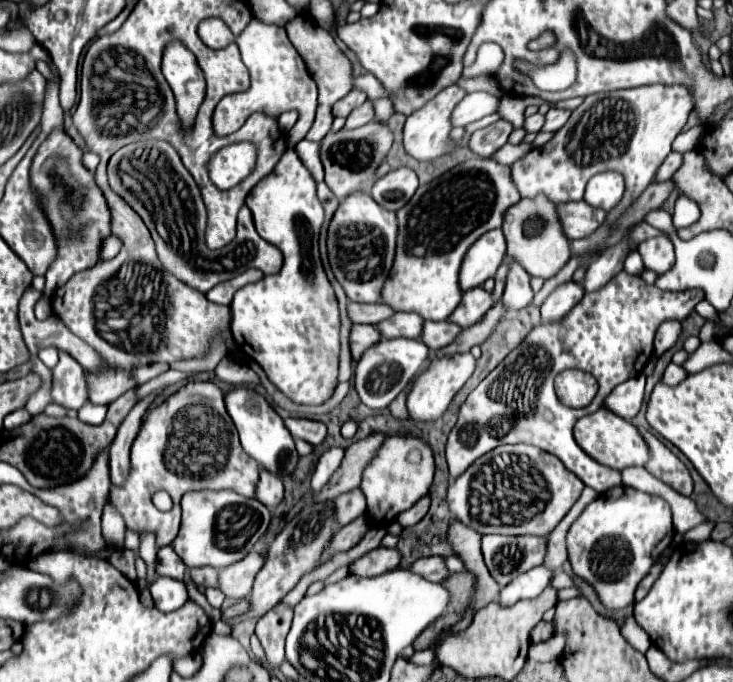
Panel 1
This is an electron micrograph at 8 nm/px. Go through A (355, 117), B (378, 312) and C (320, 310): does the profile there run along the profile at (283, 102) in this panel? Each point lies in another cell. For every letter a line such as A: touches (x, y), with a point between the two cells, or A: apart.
A: apart
B: apart
C: touches (303, 162)

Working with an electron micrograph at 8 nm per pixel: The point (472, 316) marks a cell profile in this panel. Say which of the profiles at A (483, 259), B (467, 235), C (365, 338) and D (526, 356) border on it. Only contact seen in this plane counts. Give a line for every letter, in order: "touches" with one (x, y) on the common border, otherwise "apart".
A: touches (472, 288)
B: touches (457, 306)
C: apart
D: apart

